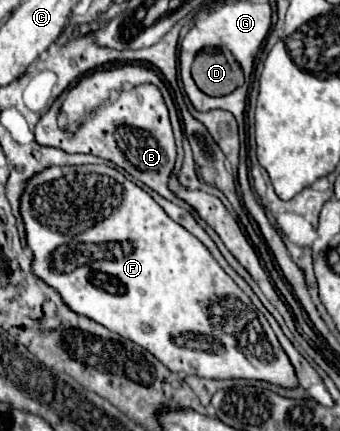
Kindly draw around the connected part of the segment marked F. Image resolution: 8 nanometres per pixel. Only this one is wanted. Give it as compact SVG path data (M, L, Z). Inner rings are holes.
M104 164L44 168L26 180L20 214L26 228L26 246L34 254L30 272L50 284L78 316L86 316L140 344L172 372L216 380L250 378L284 388L298 386L294 368L264 314L256 310L198 238L174 222L148 192L126 180L118 170Z

